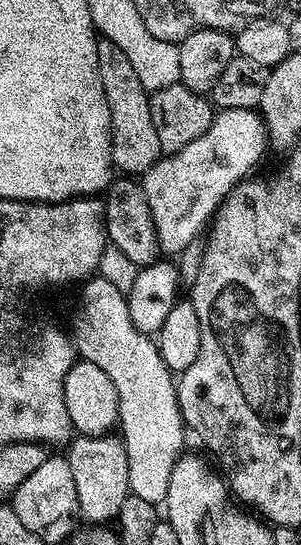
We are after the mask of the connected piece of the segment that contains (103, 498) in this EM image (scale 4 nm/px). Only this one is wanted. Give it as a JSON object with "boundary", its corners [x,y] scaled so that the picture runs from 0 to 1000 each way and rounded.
{"boundary":[[[369,794],[329,800],[252,800],[236,806],[219,839],[256,897],[262,949],[292,961],[359,961],[395,952],[405,925],[429,910],[425,839],[409,809]]]}

